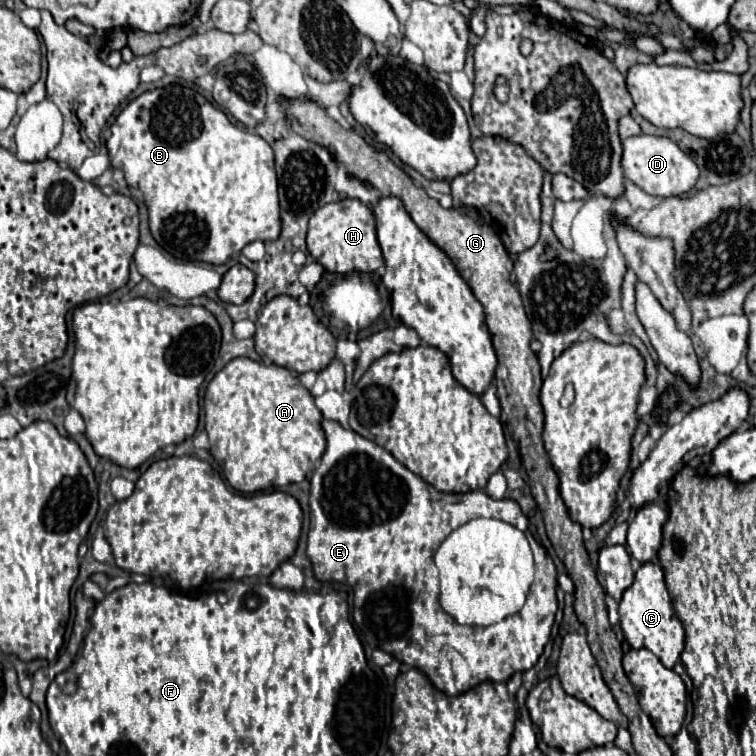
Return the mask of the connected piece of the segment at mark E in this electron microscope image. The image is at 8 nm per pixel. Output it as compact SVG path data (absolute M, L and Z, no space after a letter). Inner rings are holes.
M322 420L322 428L326 432L328 446L320 460L320 466L312 472L310 478L310 532L306 554L312 562L318 580L346 582L354 588L354 622L364 642L370 648L382 648L396 660L422 670L430 678L430 682L448 696L462 694L486 680L506 682L514 672L530 670L538 662L546 642L550 640L554 614L558 610L558 582L556 566L542 548L542 544L538 544L536 528L522 514L520 506L508 498L494 500L482 490L466 494L438 492L434 486L424 482L414 472L410 472L404 464L400 464L390 452L386 452L376 442L352 430L344 430L340 428L340 424L332 420ZM474 518L504 520L522 530L530 540L536 562L536 576L530 586L524 608L492 626L462 626L456 620L452 620L450 614L444 612L438 600L438 568L434 564L434 552L450 536L452 530L464 526Z

